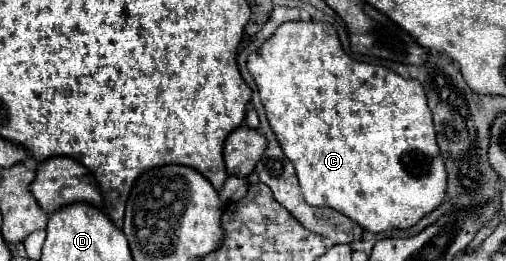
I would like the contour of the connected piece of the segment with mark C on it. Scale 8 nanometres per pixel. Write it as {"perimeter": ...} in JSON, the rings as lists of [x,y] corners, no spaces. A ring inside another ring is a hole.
{"perimeter":[[[286,22],[286,24],[282,24],[252,54],[252,58],[248,58],[248,70],[250,70],[256,86],[258,86],[262,104],[266,108],[268,122],[270,122],[270,126],[272,126],[272,130],[274,130],[280,146],[282,146],[284,154],[294,164],[298,180],[300,180],[302,196],[310,206],[332,208],[332,210],[348,216],[350,220],[358,222],[364,230],[376,234],[376,232],[390,232],[390,230],[406,230],[406,228],[418,224],[420,218],[434,212],[444,202],[448,176],[446,176],[446,166],[444,166],[442,152],[436,144],[436,130],[434,130],[434,122],[432,122],[432,112],[428,108],[422,84],[418,84],[416,80],[406,80],[406,78],[398,76],[396,72],[392,72],[384,66],[372,66],[372,64],[356,62],[354,58],[350,58],[344,52],[344,48],[340,44],[340,38],[336,34],[336,28],[332,24],[326,24],[326,22]]]}

